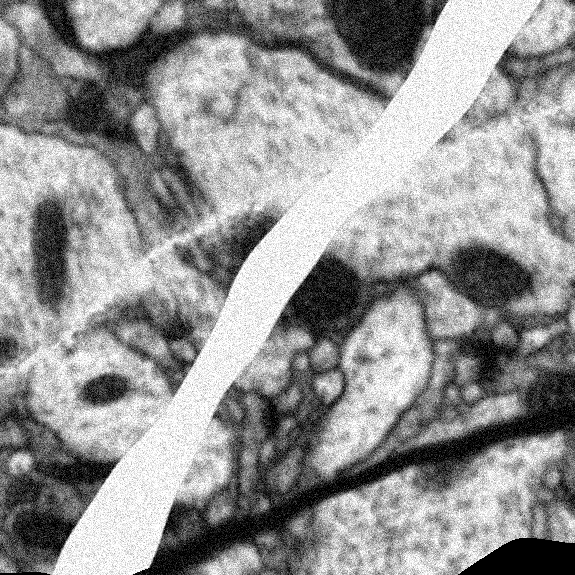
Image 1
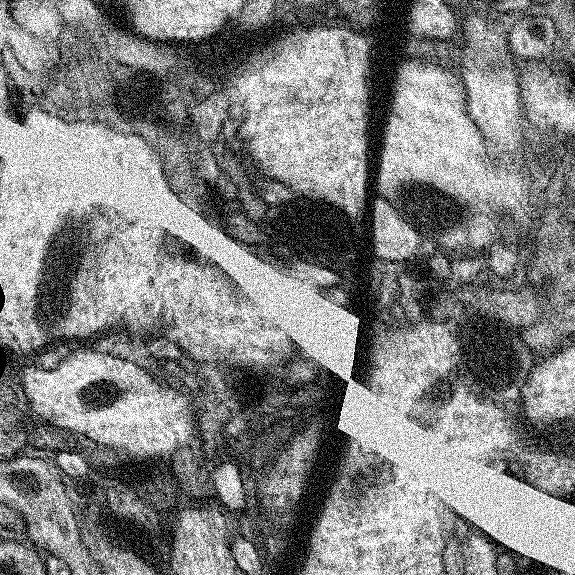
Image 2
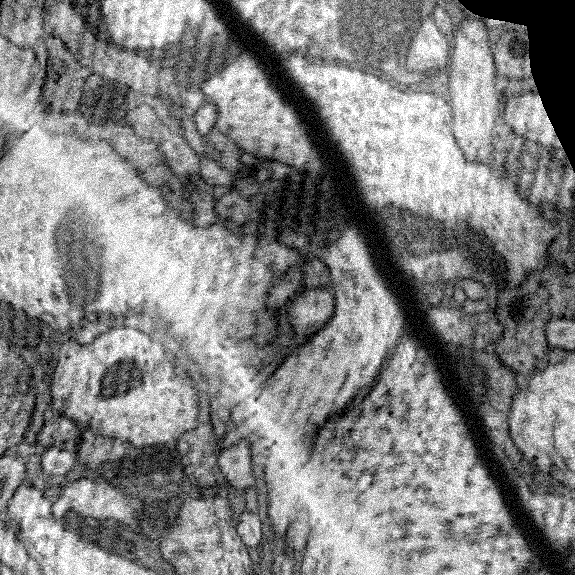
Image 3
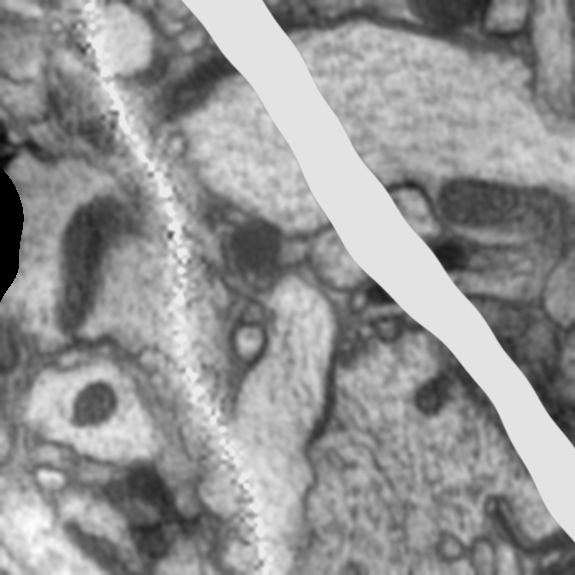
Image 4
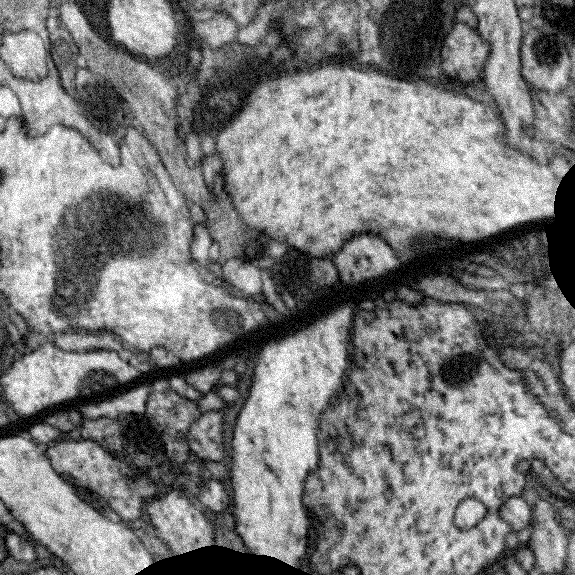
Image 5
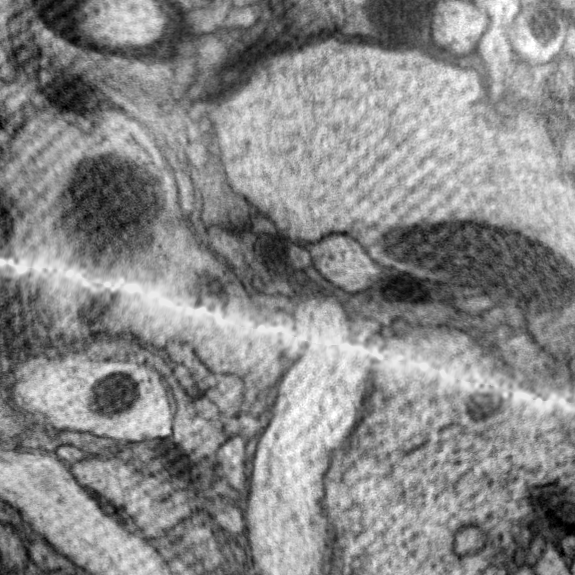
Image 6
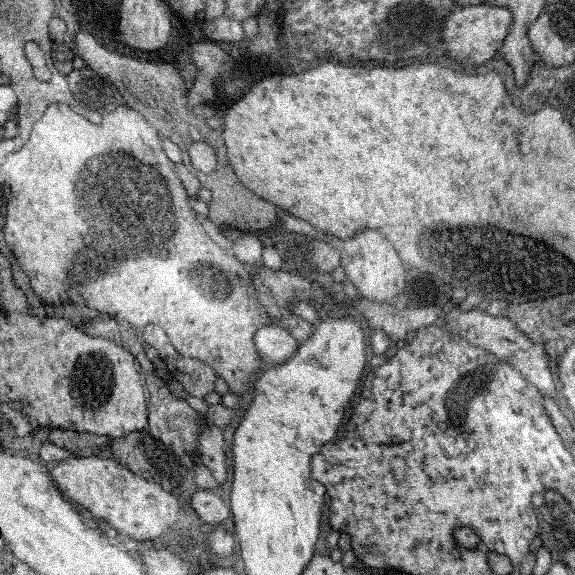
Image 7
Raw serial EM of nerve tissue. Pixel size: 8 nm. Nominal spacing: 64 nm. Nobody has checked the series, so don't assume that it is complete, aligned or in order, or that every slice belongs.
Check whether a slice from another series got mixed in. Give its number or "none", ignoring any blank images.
none

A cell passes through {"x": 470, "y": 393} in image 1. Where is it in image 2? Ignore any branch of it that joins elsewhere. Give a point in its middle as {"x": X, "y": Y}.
{"x": 414, "y": 310}

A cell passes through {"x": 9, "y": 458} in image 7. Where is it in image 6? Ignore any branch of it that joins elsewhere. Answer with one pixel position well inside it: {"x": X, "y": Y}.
{"x": 34, "y": 481}

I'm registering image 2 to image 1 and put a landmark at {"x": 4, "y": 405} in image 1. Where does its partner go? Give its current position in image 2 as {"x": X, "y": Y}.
{"x": 13, "y": 411}

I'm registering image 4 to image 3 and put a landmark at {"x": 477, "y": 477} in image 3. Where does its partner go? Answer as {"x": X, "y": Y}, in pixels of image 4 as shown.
{"x": 439, "y": 493}

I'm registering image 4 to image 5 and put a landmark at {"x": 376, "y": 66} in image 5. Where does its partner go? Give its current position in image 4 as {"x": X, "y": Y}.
{"x": 406, "y": 22}

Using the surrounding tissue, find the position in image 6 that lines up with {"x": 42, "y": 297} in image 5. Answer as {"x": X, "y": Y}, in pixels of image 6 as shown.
{"x": 69, "y": 295}

